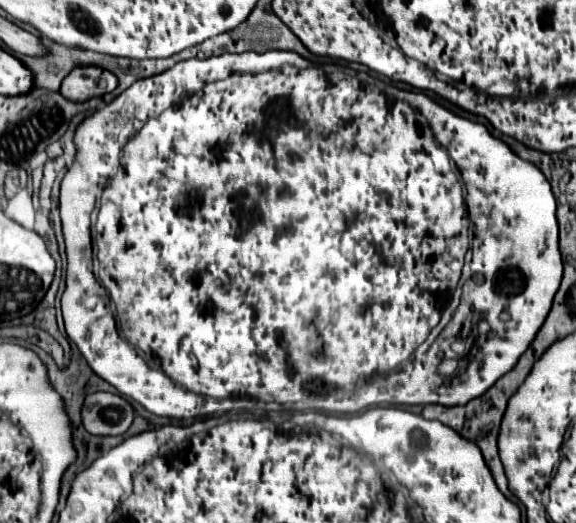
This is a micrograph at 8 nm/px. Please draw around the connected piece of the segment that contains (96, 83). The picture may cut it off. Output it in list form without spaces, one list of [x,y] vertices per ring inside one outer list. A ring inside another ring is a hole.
[[[75,67],[61,83],[61,95],[73,101],[101,97],[117,87],[117,77],[101,67]]]

